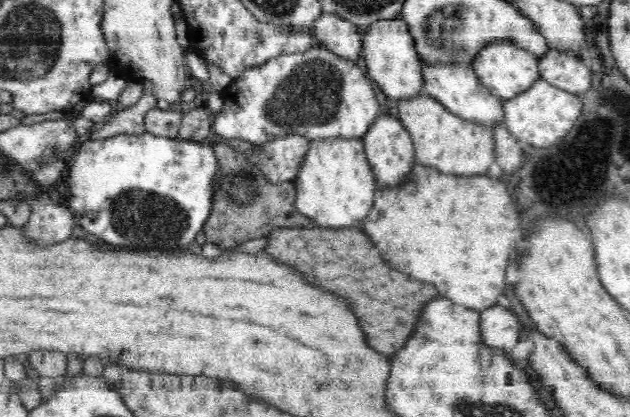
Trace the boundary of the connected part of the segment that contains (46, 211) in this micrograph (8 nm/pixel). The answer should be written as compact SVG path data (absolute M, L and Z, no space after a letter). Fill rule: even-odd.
M45 191L29 203L32 215L24 224L24 237L38 245L62 243L76 235L77 223L68 207L60 207Z

